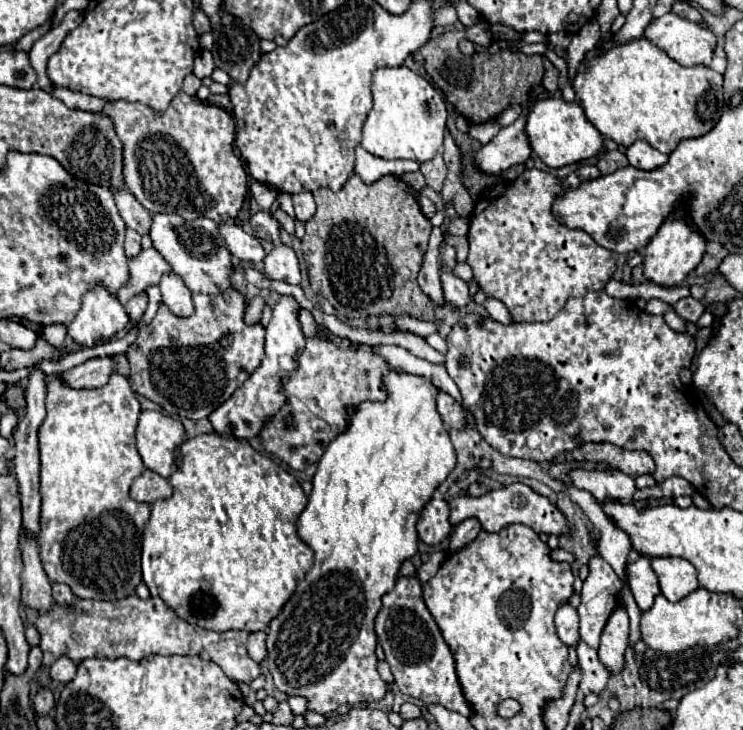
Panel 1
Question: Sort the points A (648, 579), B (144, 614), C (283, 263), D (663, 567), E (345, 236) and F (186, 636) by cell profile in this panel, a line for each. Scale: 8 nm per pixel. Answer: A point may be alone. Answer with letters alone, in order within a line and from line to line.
A
B F
C
D
E

